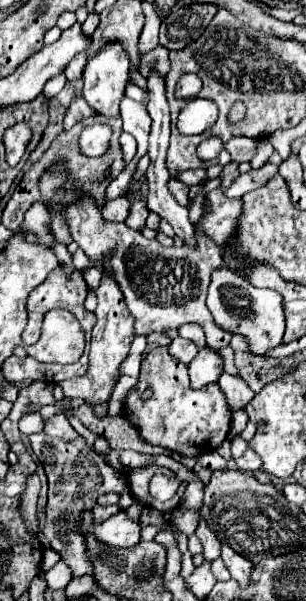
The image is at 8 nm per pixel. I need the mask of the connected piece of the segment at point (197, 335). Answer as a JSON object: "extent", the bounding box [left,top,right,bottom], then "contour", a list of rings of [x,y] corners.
{"extent":[178,324,206,350],"contour":[[[188,324],[188,326],[182,326],[180,328],[180,332],[178,332],[180,336],[184,336],[184,338],[190,338],[200,350],[202,348],[206,348],[206,340],[204,340],[204,332],[200,330],[200,326],[194,326],[194,324]]]}

